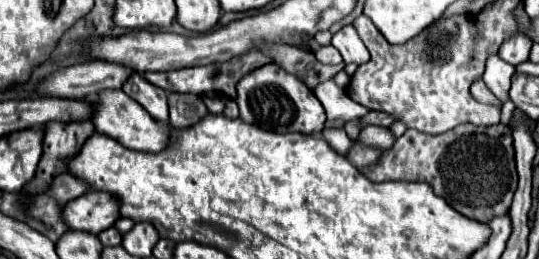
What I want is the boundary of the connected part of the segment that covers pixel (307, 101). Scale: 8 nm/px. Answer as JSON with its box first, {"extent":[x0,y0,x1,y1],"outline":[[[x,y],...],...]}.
{"extent":[236,63,326,133],"outline":[[[276,63],[264,65],[250,75],[242,77],[238,83],[236,103],[240,107],[240,119],[244,123],[256,125],[264,131],[274,133],[320,133],[326,123],[326,113],[316,95],[294,75],[286,73]]]}

